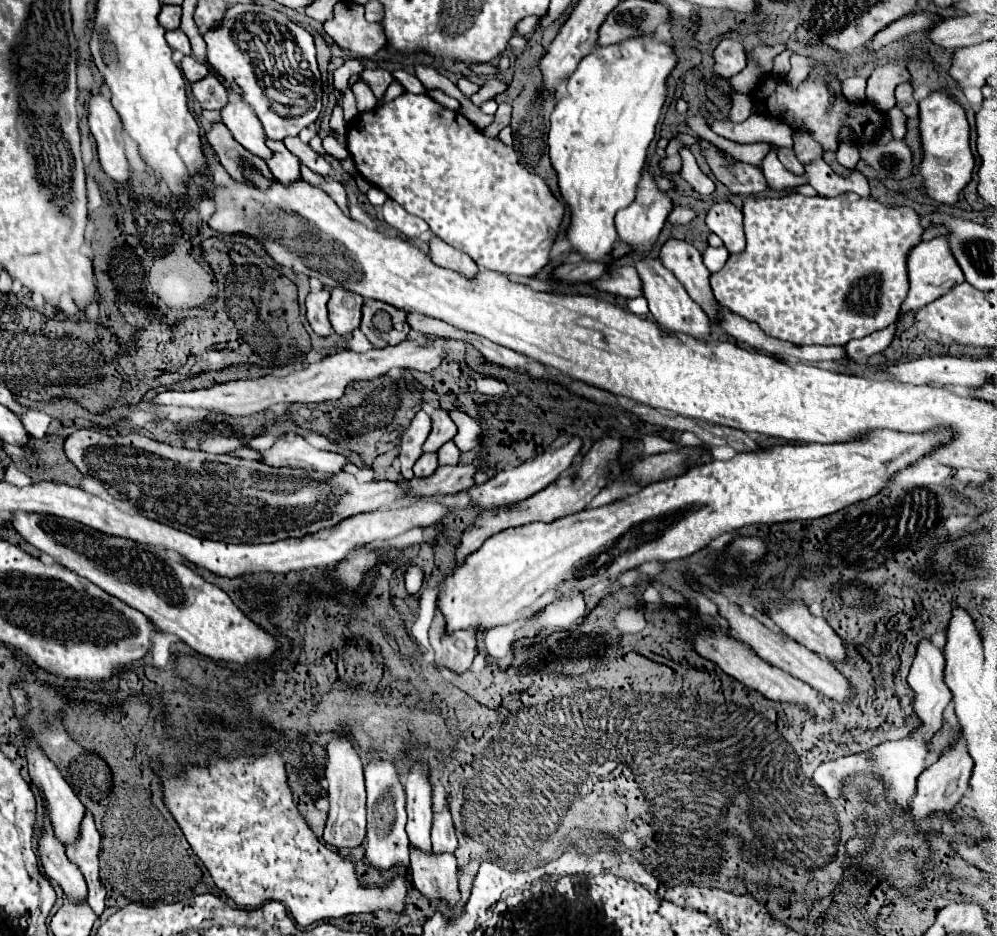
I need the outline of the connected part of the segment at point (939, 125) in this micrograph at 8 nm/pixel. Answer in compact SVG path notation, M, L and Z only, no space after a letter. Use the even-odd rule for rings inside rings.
M937 90L919 102L921 108L921 138L925 160L919 164L919 174L923 178L927 194L941 204L955 204L959 192L971 180L975 166L971 146L969 146L969 122L961 104L957 104L949 94Z

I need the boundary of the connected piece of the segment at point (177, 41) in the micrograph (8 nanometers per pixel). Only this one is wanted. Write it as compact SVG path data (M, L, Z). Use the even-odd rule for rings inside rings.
M169 30L165 34L167 38L167 44L173 48L173 50L179 50L183 54L191 54L191 46L189 46L189 38L183 34L183 30Z

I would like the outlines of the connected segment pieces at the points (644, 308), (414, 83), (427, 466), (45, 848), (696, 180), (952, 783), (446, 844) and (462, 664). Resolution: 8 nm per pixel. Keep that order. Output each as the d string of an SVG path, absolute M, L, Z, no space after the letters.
M643 296L633 298L633 300L627 300L627 310L631 310L633 314L639 314L639 316L649 314L649 306L647 306L647 300Z
M397 70L397 72L395 72L395 78L407 88L407 92L417 92L417 94L423 94L423 92L425 92L423 84L421 84L413 74L407 74L407 76L405 76L405 72Z
M423 454L415 466L413 466L413 472L417 478L425 478L425 476L431 476L435 470L437 470L437 456L435 454Z
M43 802L43 826L39 832L39 856L47 876L61 886L61 890L73 900L87 898L87 884L81 870L65 856L65 846L55 838L51 830L51 820L47 818L47 806Z
M681 148L681 158L683 158L683 168L681 168L681 176L699 192L699 194L711 194L715 190L713 180L709 180L697 166L693 154L689 152L689 148Z
M957 738L953 748L947 750L935 764L931 764L917 782L917 794L913 798L913 818L915 820L923 820L925 816L943 810L943 812L951 812L955 808L955 804L963 798L963 794L969 788L969 778L971 778L971 770L973 770L973 760L967 752L967 746L963 742L963 738Z
M443 804L441 812L433 814L431 842L433 842L435 852L455 852L457 848L457 836L455 836L449 804Z
M435 610L435 618L429 628L429 640L435 650L435 664L453 668L457 674L465 672L477 654L475 630L455 630L447 634L445 618L439 614L439 610Z

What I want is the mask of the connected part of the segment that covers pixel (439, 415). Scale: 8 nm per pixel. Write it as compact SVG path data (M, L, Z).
M435 410L431 414L431 424L433 428L423 444L423 452L437 452L445 442L453 440L453 436L457 434L457 426L453 424L453 420L445 410Z

